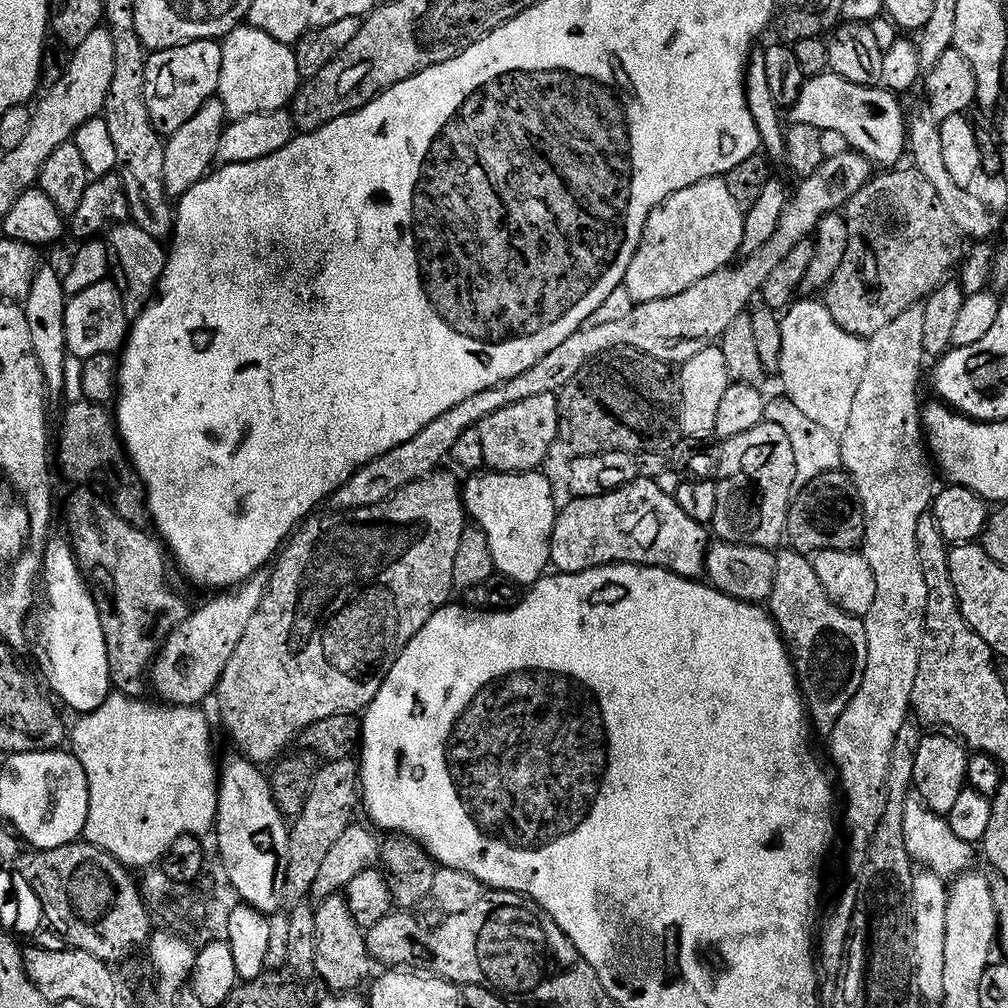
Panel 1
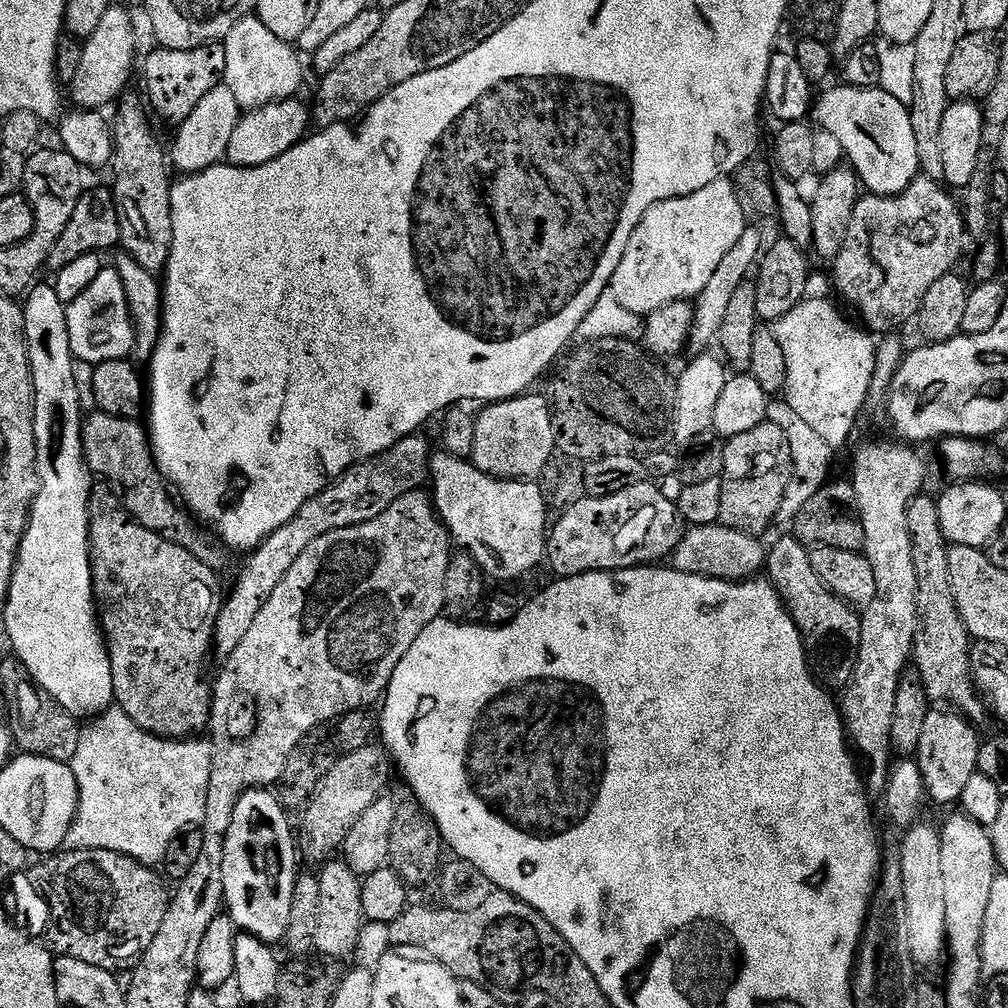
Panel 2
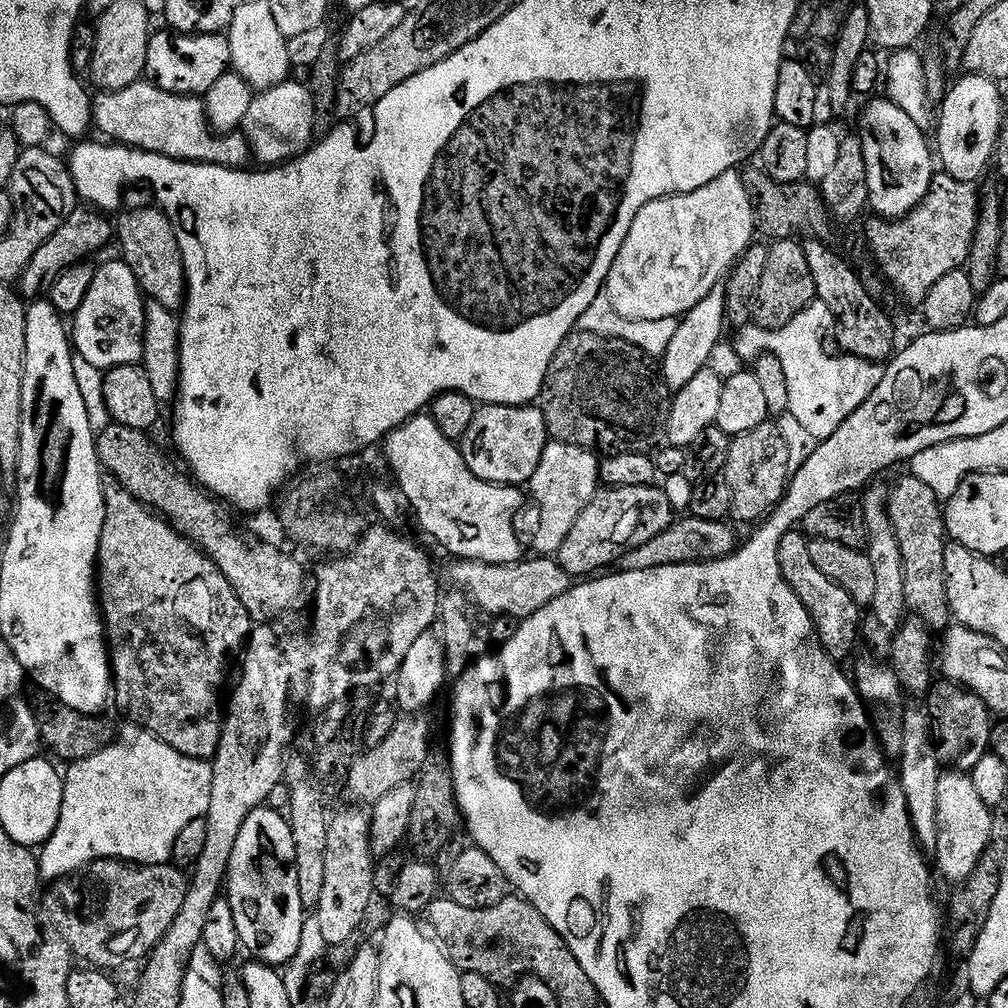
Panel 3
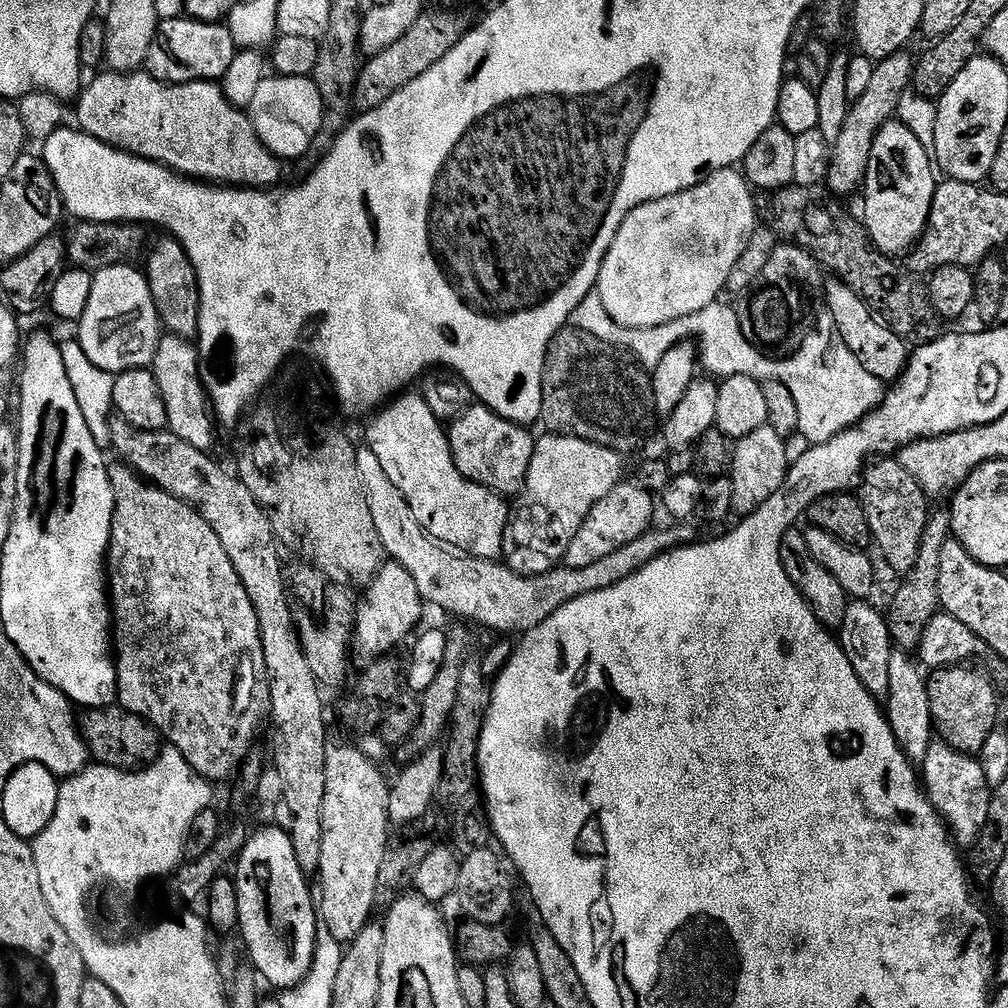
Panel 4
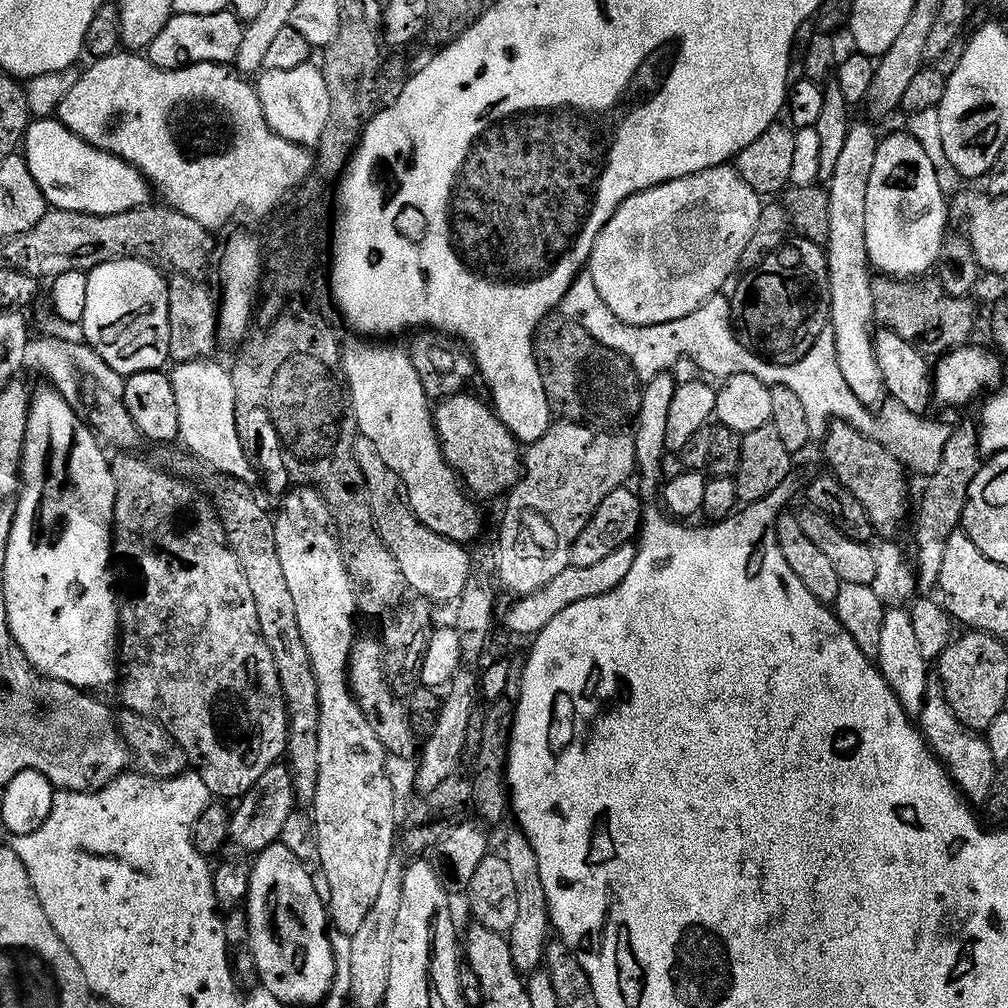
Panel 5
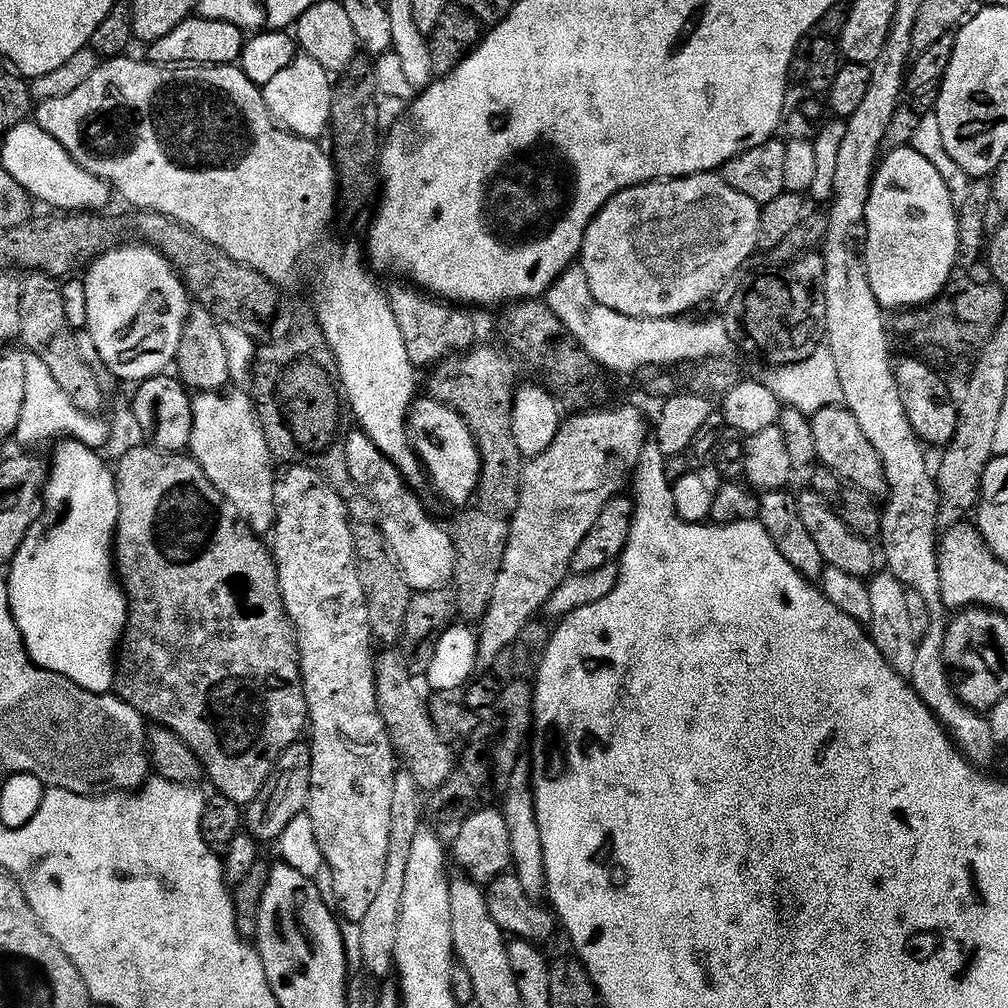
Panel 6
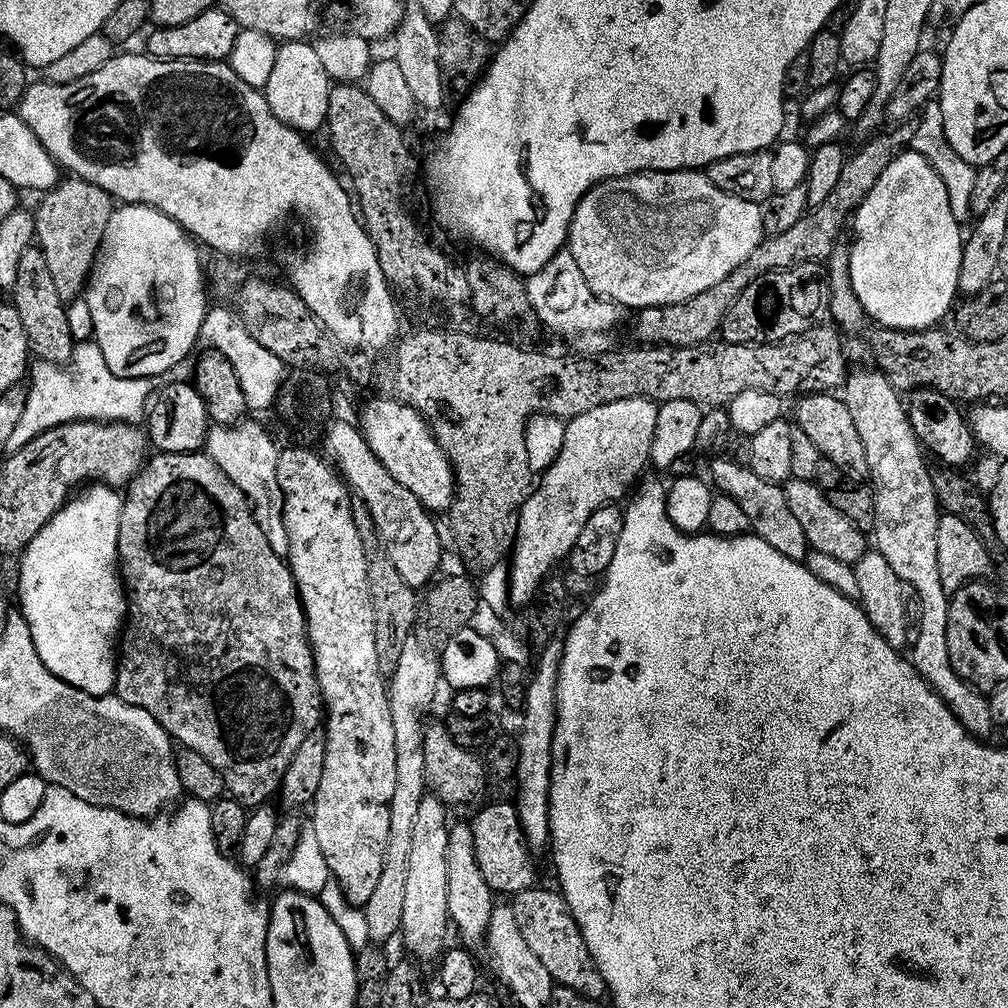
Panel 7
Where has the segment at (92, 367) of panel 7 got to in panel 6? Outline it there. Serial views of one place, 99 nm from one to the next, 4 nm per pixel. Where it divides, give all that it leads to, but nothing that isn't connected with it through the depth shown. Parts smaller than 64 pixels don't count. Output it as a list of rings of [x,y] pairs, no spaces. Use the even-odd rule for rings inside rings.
[[[27,353],[26,358],[26,397],[16,438],[24,444],[30,444],[36,440],[67,436],[81,441],[88,448],[104,449],[110,436],[109,426],[100,420],[102,418],[95,418],[74,406],[62,386],[58,385],[57,379],[54,378],[54,374],[51,374],[46,362],[42,362],[37,355],[32,353]]]

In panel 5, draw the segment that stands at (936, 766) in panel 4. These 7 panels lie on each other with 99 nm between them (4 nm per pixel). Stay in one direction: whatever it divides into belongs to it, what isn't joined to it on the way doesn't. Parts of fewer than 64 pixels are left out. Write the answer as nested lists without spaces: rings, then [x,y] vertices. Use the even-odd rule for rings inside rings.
[[[932,678],[928,681],[928,692],[925,694],[925,704],[918,717],[918,727],[924,733],[924,740],[933,754],[948,769],[948,775],[956,783],[964,799],[973,806],[987,805],[992,799],[997,762],[985,737],[971,732],[958,718],[958,714],[950,710],[950,702],[946,702],[939,679]]]

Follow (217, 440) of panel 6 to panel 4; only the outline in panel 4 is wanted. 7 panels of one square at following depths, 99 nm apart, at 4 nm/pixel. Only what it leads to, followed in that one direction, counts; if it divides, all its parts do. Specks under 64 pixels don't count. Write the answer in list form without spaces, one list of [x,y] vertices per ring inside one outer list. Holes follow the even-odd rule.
[[[164,334],[161,335],[160,345],[154,354],[150,369],[157,379],[162,401],[165,402],[167,431],[178,434],[178,438],[190,442],[190,446],[208,450],[211,449],[214,420],[210,415],[206,380],[203,375],[200,377],[200,360],[202,361],[201,353],[193,341]]]

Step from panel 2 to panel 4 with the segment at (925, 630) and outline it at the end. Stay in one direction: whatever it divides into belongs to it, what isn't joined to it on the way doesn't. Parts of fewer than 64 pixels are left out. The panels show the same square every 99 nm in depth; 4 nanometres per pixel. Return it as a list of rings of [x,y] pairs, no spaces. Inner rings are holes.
[[[896,458],[877,459],[863,473],[859,488],[858,499],[872,531],[871,539],[874,544],[876,540],[880,547],[879,555],[885,558],[896,572],[907,574],[918,562],[922,536],[930,515],[930,497],[922,490],[922,486],[918,486],[918,482],[914,482],[914,474],[908,473],[906,466],[902,466]]]

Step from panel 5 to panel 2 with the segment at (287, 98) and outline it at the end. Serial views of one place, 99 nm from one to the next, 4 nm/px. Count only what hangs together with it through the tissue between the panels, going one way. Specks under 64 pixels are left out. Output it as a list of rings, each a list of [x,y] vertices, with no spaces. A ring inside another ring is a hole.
[[[300,98],[279,100],[245,111],[238,122],[238,130],[234,130],[234,138],[230,138],[227,163],[234,164],[237,168],[253,168],[266,162],[274,162],[274,158],[286,154],[286,150],[290,150],[309,135],[308,124],[310,125],[310,108]]]

